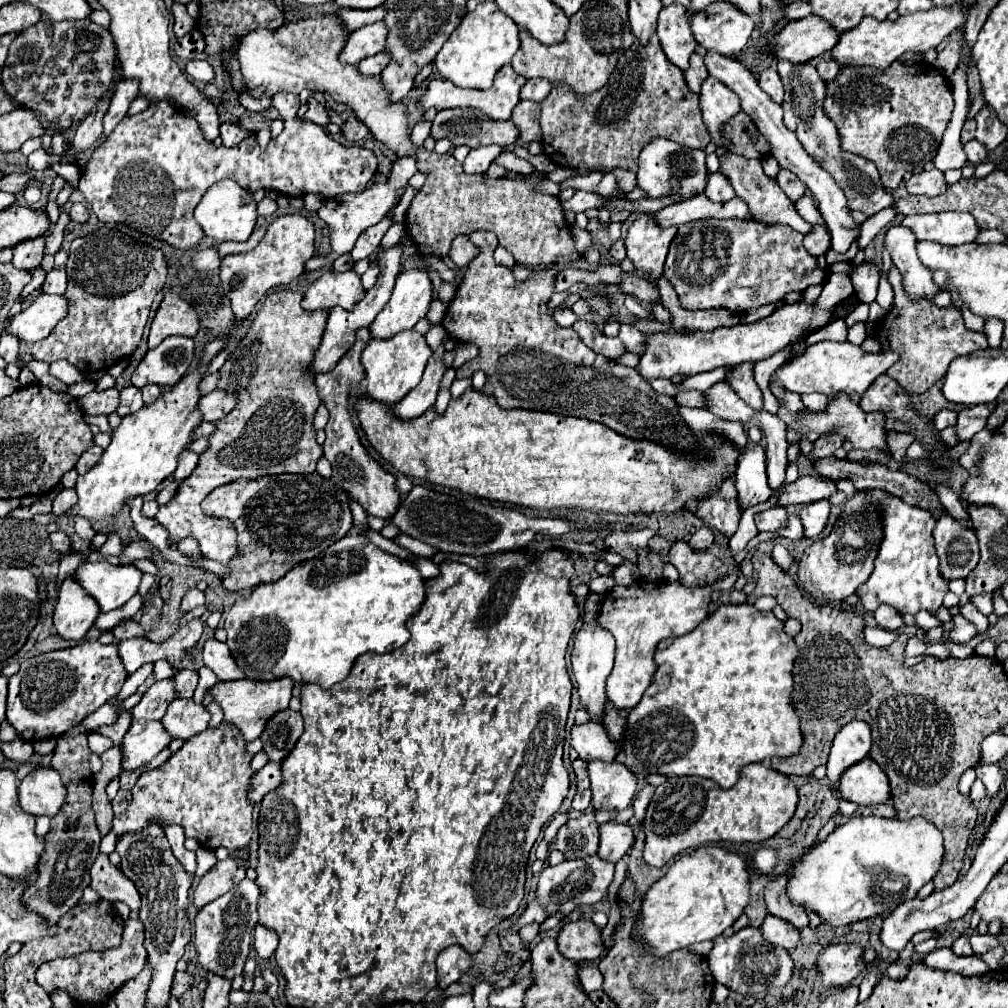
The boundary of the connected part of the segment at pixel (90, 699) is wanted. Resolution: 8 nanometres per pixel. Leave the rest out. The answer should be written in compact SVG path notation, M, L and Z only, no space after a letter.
M98 640L28 658L10 678L6 720L28 742L56 738L114 698L126 676L118 648L114 644L104 646Z

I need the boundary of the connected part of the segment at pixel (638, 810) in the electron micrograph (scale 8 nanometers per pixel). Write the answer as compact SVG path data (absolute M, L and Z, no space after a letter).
M647 784L635 797L633 802L634 815L637 818L644 818L646 809L654 795L655 786Z

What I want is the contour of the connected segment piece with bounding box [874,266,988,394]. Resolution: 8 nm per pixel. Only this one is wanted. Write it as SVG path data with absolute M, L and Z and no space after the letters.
M896 266L890 268L888 282L892 290L896 290L896 302L894 308L886 314L886 318L876 322L874 338L882 344L882 350L894 350L902 356L900 362L896 362L886 374L894 378L906 392L910 394L926 392L930 386L934 386L938 380L944 378L952 358L988 348L984 332L968 330L964 326L962 312L958 308L954 306L938 308L930 300L910 302L908 294L904 294L900 272L896 270Z

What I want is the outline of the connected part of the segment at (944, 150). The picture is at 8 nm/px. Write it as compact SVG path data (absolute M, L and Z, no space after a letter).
M970 56L964 60L964 64L960 62L956 72L948 78L950 86L954 88L952 94L954 94L956 108L954 108L950 124L944 132L944 138L940 142L938 154L932 160L932 164L940 172L946 172L948 168L962 168L968 162L966 154L962 150L962 142L960 142L960 132L962 132L962 126L964 126L966 116L968 116L968 86L966 86L966 68L968 68L966 64L968 64L968 60L970 60Z

